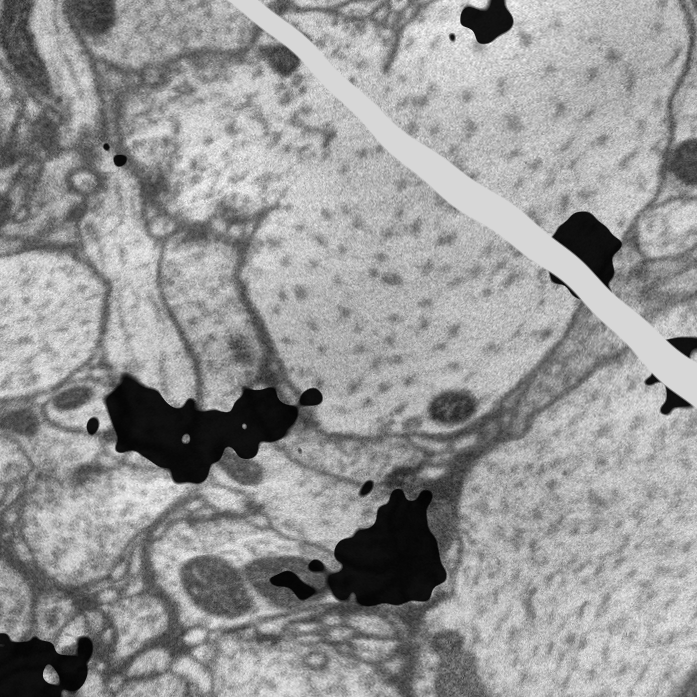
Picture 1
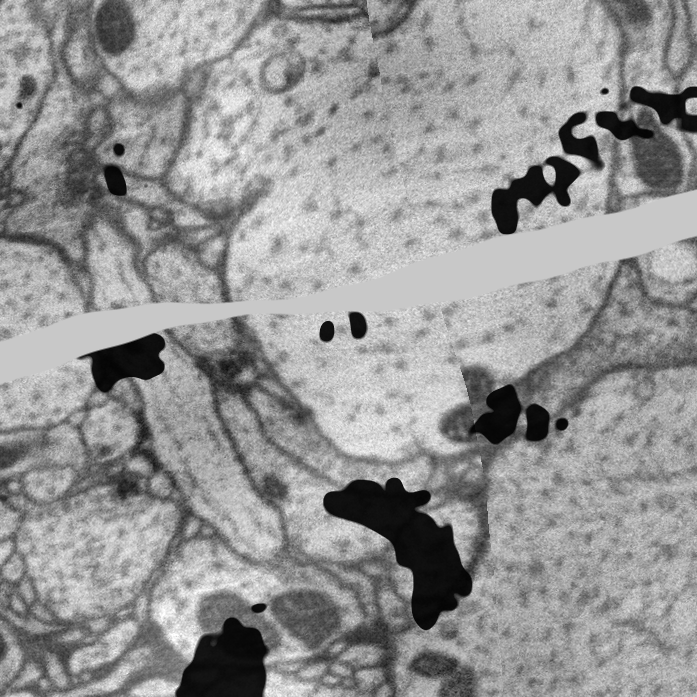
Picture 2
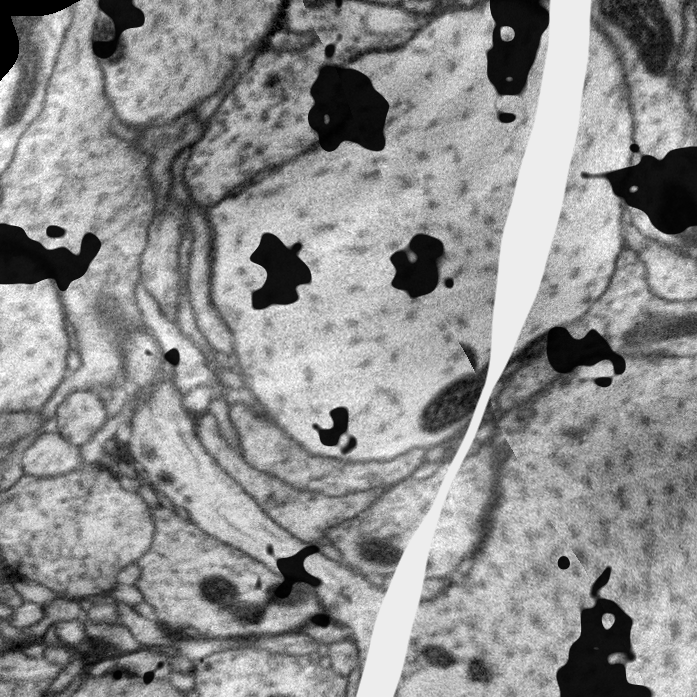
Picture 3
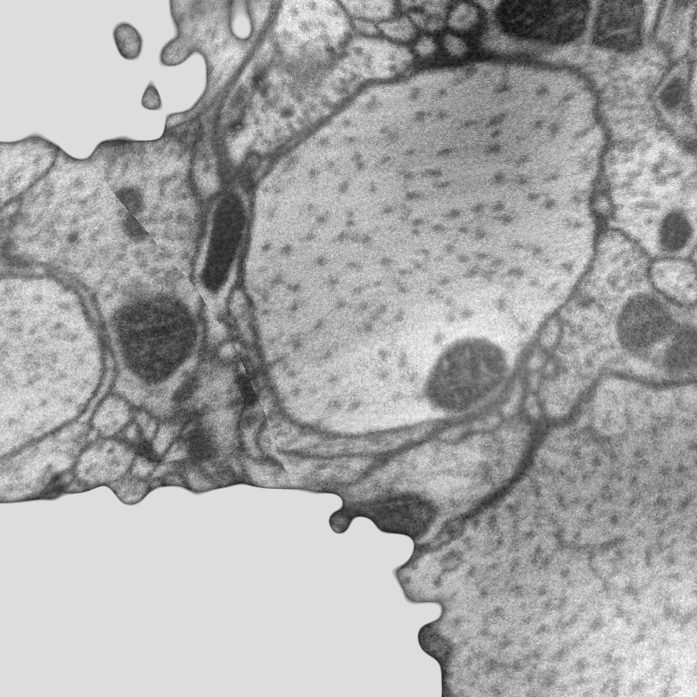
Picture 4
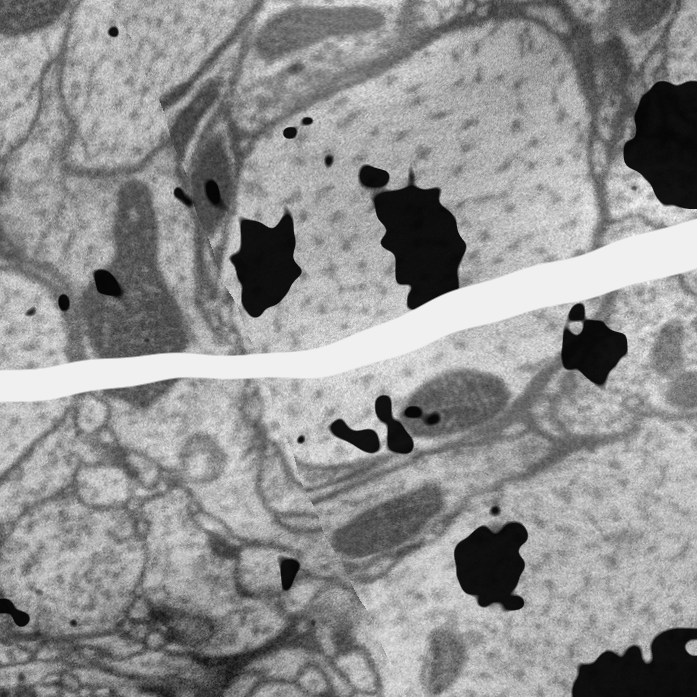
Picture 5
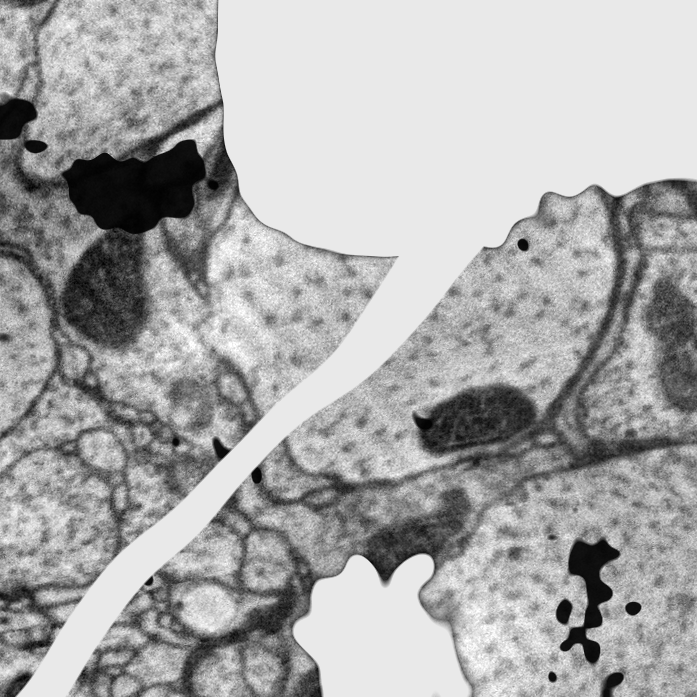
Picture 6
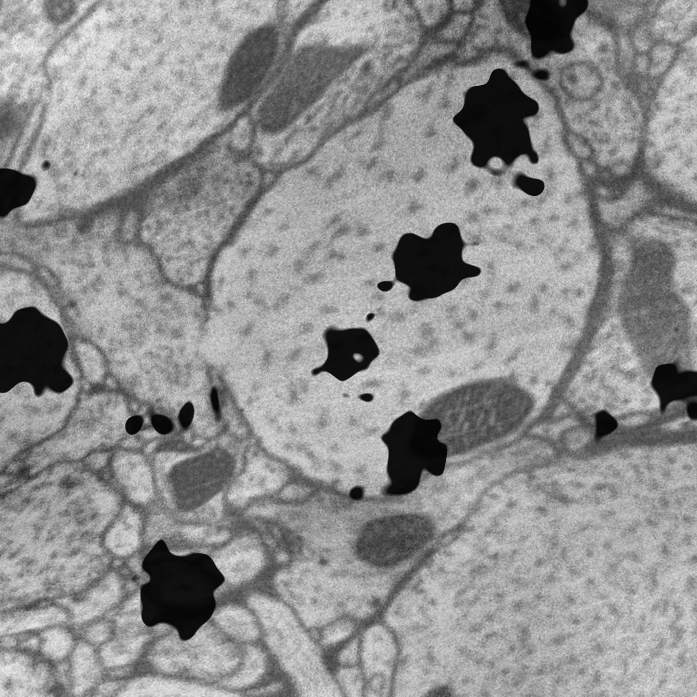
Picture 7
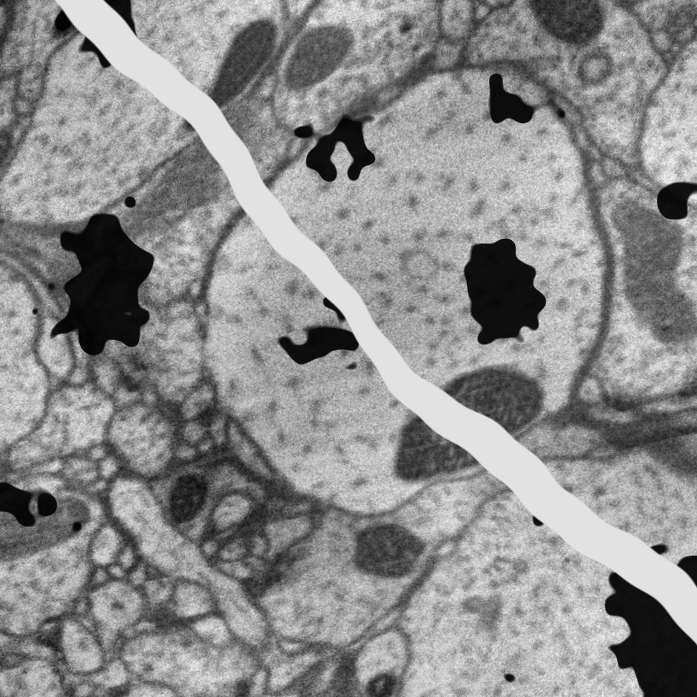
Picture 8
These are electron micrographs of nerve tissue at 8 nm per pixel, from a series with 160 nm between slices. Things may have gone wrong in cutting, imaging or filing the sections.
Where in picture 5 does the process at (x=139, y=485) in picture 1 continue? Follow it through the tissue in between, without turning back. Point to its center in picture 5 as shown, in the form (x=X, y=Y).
(x=65, y=570)

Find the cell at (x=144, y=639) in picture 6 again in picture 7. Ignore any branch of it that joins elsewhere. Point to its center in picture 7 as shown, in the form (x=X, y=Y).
(x=34, y=620)

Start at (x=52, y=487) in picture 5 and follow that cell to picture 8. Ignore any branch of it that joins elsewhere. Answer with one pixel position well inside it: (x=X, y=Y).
(x=78, y=417)

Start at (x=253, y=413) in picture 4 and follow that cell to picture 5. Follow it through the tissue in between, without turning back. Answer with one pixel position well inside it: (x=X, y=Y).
(x=304, y=524)

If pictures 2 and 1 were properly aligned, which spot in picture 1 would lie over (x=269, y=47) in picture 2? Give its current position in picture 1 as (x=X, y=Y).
(x=274, y=64)

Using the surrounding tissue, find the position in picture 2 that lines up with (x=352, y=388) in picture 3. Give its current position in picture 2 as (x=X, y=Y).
(x=366, y=392)

